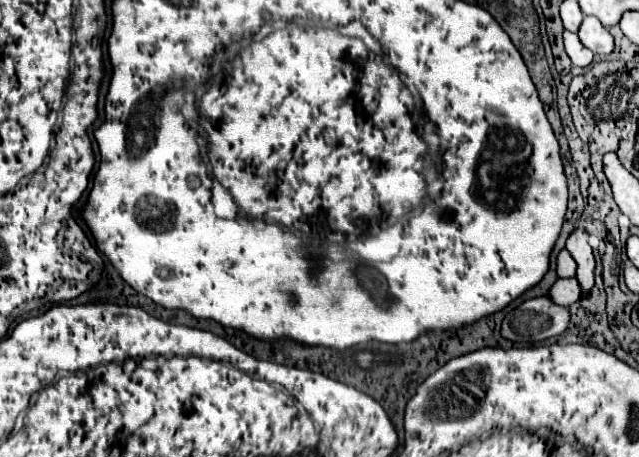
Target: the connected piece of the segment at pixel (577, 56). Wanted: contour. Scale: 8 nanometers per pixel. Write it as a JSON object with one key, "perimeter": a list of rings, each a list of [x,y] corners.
{"perimeter":[[[565,31],[563,33],[563,43],[565,43],[565,51],[567,51],[573,65],[577,65],[577,67],[589,67],[591,65],[593,53],[587,47],[581,45],[581,41],[579,41],[579,37],[575,33]]]}

